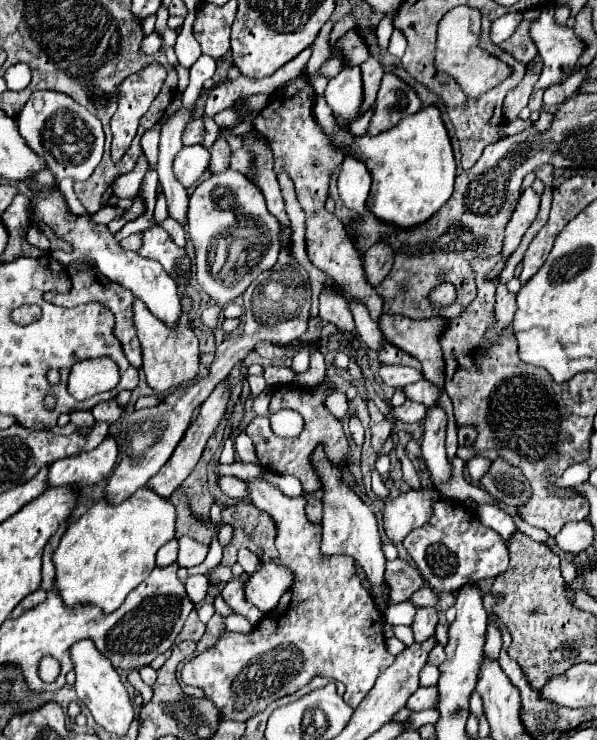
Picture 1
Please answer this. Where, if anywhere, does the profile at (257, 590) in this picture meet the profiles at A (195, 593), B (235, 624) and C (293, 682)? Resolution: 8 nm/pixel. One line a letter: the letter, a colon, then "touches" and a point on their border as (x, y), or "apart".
A: apart
B: apart
C: touches (288, 588)

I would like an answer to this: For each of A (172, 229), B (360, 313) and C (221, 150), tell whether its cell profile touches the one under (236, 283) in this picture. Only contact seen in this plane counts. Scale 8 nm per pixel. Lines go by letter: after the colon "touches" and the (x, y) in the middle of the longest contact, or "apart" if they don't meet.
A: touches (186, 233)
B: apart
C: touches (221, 171)

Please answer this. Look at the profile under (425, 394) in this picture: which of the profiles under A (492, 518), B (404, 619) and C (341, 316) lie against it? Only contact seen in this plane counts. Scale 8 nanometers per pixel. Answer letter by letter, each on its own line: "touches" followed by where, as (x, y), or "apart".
A: apart
B: apart
C: apart

